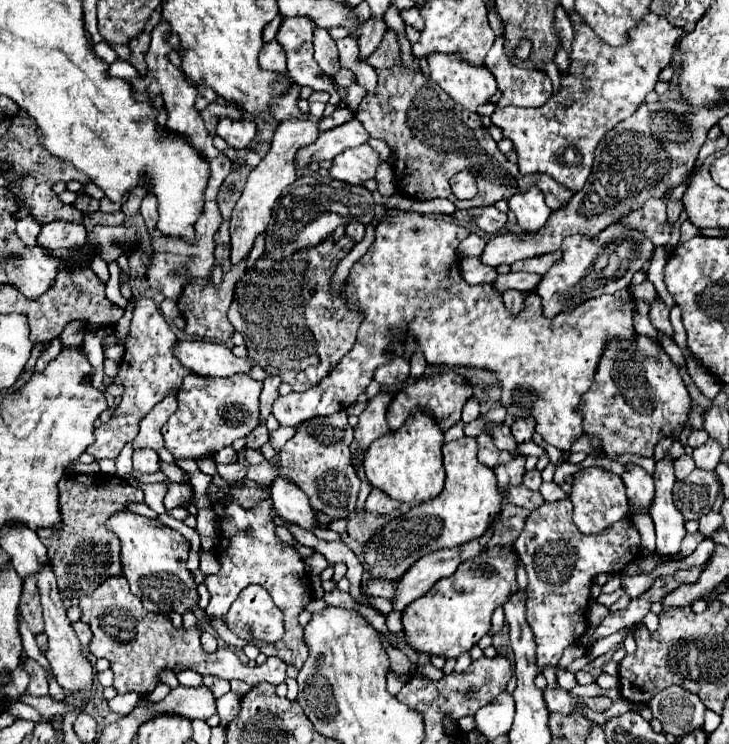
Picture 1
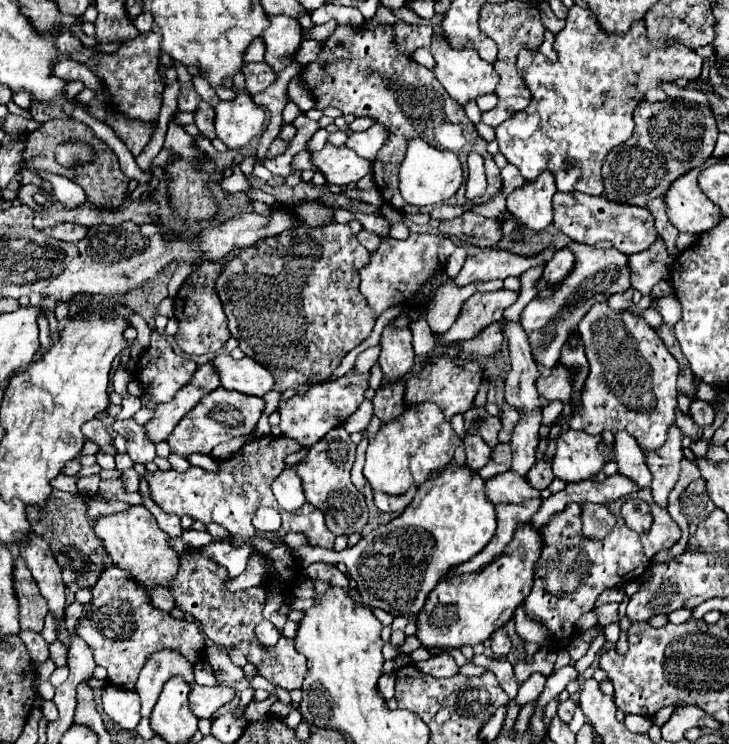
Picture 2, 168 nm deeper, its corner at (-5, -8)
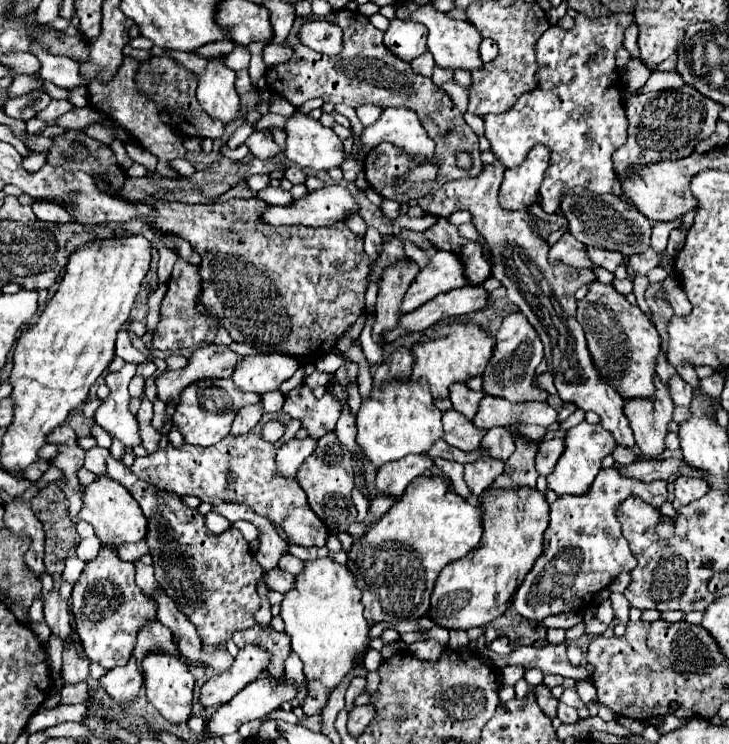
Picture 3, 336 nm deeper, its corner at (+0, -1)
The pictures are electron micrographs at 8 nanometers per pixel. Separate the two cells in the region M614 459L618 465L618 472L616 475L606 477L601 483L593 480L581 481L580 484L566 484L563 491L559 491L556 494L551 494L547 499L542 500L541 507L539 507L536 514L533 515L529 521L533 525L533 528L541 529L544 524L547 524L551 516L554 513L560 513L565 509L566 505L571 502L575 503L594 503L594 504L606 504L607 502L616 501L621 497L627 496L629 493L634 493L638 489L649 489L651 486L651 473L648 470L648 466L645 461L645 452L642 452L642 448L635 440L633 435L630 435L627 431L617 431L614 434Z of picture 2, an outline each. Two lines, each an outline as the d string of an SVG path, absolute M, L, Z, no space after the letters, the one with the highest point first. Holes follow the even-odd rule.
M617 431L614 434L614 459L618 465L618 472L635 481L640 489L649 489L651 473L645 461L645 452L627 431Z
M620 473L606 477L601 483L586 480L581 481L580 484L566 484L563 491L551 494L550 497L542 500L541 507L529 523L533 525L533 528L541 529L551 516L554 516L554 513L560 513L571 502L606 504L634 493L638 489L640 490L640 486L635 481Z

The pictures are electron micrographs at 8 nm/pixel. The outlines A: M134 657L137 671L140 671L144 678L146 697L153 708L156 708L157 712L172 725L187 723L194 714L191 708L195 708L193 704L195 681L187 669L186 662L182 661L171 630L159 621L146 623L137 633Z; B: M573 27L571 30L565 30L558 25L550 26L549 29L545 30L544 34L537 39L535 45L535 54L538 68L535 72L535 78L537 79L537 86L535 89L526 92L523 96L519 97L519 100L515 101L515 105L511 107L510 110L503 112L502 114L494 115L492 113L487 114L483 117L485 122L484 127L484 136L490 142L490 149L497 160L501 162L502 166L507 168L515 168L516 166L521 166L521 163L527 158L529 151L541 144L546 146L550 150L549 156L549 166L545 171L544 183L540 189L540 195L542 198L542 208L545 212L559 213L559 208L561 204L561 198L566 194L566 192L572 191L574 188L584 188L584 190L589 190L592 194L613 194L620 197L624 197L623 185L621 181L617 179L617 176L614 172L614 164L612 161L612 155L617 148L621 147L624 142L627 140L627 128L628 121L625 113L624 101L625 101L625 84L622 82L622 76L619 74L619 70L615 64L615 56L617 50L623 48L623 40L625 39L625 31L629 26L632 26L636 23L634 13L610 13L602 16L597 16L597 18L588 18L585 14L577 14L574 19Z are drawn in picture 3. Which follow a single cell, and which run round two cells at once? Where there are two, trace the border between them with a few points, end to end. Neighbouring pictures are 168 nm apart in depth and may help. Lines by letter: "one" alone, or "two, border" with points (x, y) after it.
A: two, border (181, 659), (161, 650), (150, 651), (141, 660), (141, 671)
B: one

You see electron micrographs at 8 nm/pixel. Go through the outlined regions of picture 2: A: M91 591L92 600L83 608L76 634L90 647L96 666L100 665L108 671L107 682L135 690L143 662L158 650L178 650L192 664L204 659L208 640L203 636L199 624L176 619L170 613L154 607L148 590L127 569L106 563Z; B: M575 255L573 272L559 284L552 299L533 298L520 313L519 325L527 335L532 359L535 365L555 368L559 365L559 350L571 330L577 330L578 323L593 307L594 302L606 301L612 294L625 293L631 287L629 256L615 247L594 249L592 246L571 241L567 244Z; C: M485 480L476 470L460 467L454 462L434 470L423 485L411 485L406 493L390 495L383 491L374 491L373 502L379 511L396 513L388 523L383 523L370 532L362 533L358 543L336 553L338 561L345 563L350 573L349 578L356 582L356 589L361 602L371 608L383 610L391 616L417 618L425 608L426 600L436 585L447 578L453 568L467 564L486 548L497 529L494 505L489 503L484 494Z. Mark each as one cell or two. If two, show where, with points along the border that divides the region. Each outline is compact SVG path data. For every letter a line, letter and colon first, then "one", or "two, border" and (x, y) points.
A: one
B: one
C: two, border (417, 486), (410, 502), (397, 514)

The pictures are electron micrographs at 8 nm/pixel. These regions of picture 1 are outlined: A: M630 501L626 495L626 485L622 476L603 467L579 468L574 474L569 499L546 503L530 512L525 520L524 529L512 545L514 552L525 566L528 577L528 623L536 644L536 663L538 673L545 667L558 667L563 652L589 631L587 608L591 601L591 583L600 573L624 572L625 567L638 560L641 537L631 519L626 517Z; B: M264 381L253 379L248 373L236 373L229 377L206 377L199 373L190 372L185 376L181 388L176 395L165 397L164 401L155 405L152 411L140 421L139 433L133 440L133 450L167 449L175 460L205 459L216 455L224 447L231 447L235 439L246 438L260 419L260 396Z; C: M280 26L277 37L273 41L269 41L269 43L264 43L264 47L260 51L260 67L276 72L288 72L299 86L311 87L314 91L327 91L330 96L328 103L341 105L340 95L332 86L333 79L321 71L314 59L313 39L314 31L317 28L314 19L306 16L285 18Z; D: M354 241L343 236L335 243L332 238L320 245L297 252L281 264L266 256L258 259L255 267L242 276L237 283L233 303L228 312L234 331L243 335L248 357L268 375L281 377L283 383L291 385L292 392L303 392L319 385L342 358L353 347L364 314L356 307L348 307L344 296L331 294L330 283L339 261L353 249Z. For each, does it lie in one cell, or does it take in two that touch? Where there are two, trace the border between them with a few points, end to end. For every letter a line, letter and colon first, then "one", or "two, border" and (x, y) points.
A: two, border (570, 498), (573, 523), (586, 534), (598, 532), (625, 517)
B: two, border (175, 395), (176, 409), (161, 428), (165, 447)
C: two, border (275, 38), (283, 46), (287, 71)
D: one

